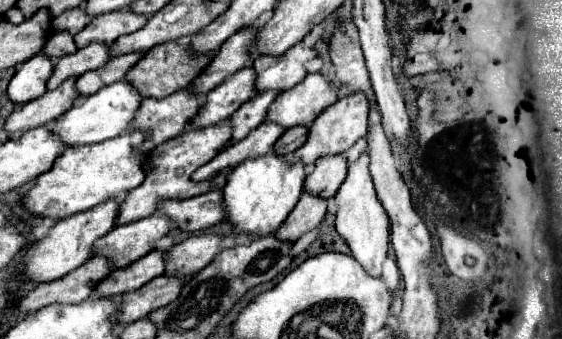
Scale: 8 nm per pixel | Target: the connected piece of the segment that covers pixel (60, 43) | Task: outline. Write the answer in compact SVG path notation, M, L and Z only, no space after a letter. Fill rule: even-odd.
M58 31L58 33L52 33L50 39L46 41L42 53L46 53L48 57L52 59L60 59L62 55L70 55L74 53L78 47L74 43L74 35L66 33L66 31Z

